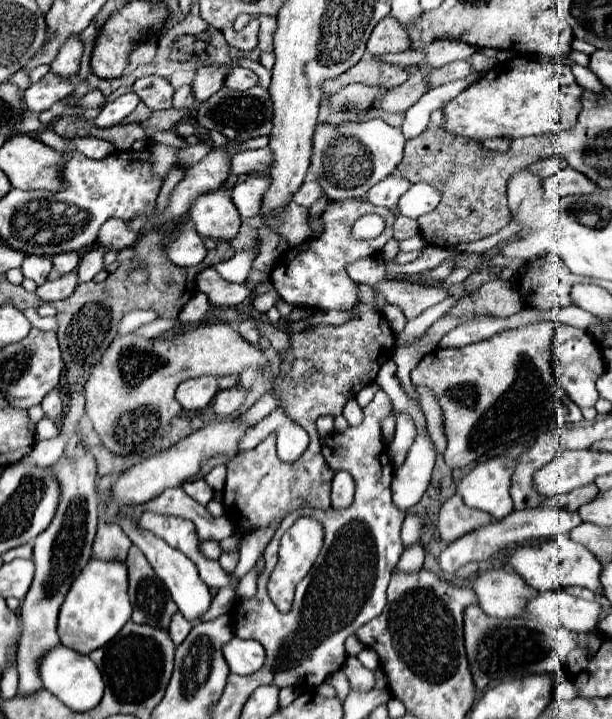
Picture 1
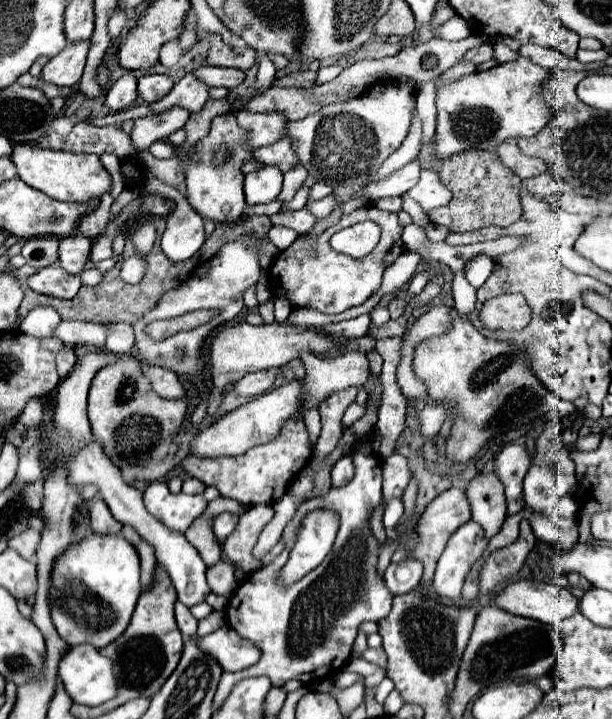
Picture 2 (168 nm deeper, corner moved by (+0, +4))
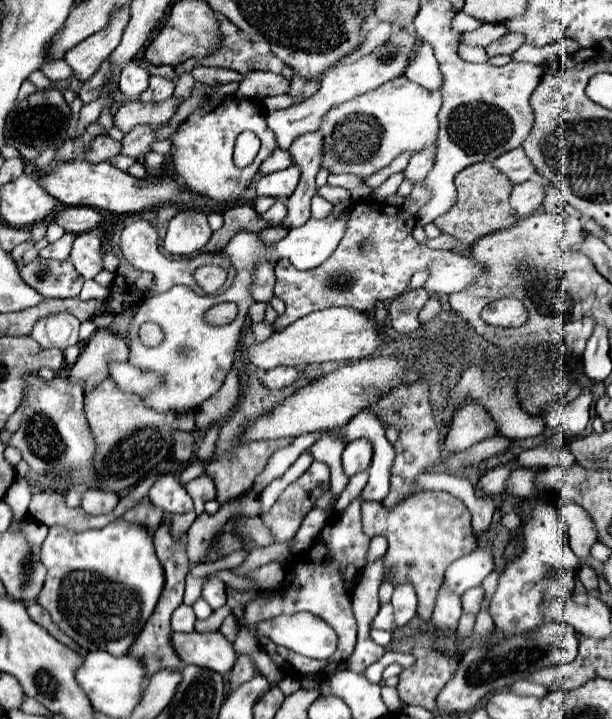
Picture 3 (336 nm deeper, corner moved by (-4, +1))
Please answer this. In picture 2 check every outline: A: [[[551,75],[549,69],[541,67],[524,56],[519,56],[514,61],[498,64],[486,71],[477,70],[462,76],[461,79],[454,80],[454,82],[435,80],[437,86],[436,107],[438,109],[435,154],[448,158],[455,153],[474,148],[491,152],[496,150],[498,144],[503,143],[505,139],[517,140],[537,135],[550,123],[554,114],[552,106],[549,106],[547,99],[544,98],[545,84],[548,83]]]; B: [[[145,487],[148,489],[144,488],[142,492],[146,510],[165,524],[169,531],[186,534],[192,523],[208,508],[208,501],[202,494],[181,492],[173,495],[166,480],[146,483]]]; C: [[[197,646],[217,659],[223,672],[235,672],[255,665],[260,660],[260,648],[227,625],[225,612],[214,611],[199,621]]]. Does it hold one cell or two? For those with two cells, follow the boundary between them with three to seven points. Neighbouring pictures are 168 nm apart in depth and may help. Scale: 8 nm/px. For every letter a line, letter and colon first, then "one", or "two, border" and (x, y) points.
A: one
B: one
C: two, border (226, 624), (224, 623), (216, 630), (198, 637)

